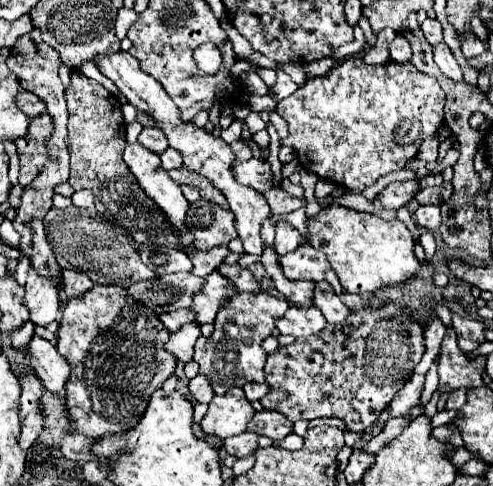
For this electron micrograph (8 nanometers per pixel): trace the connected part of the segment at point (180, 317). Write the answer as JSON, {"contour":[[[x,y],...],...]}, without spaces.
{"contour":[[[176,309],[176,311],[170,311],[170,313],[162,313],[160,319],[164,321],[164,325],[170,329],[170,331],[176,331],[180,329],[184,323],[196,323],[196,313],[192,309]]]}

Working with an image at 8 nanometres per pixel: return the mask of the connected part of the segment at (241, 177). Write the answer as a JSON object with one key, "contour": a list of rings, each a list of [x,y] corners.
{"contour":[[[236,161],[234,163],[234,175],[240,183],[246,183],[248,187],[264,193],[268,191],[268,183],[272,183],[272,171],[268,161]]]}

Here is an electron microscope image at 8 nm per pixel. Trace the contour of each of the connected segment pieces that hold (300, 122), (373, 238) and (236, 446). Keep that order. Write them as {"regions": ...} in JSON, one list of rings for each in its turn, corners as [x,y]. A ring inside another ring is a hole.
{"regions":[[[[346,59],[342,65],[338,65],[336,69],[332,69],[330,73],[322,75],[322,77],[316,77],[316,79],[308,79],[296,93],[292,93],[290,97],[282,99],[278,103],[278,113],[288,121],[290,125],[290,135],[286,137],[286,145],[294,147],[296,151],[296,159],[312,173],[316,173],[318,177],[322,179],[328,179],[328,181],[334,181],[338,185],[344,185],[350,193],[360,193],[364,187],[368,185],[374,185],[378,181],[378,177],[382,175],[388,175],[392,171],[400,171],[404,169],[404,165],[418,153],[422,141],[426,137],[436,137],[438,135],[438,129],[444,125],[444,119],[442,119],[442,109],[444,109],[444,91],[442,87],[438,85],[436,79],[432,79],[430,75],[424,75],[420,71],[416,71],[416,67],[412,67],[412,63],[386,63],[386,65],[366,65],[362,59]]],[[[332,203],[314,219],[308,219],[310,245],[326,253],[340,285],[348,293],[366,295],[384,287],[408,283],[422,263],[414,255],[414,239],[406,225],[398,219],[384,221],[376,215],[354,211],[350,207]]],[[[244,431],[240,435],[224,439],[224,447],[234,457],[248,457],[258,447],[258,435],[252,431]]]]}

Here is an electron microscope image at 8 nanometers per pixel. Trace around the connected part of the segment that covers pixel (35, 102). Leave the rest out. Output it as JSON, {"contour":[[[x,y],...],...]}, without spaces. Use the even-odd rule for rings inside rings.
{"contour":[[[20,91],[20,95],[16,95],[16,105],[24,111],[24,115],[28,115],[30,119],[44,113],[46,111],[46,105],[32,93],[28,91]]]}

